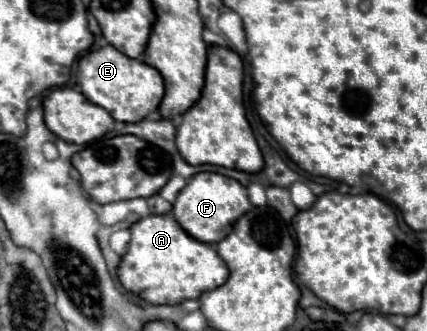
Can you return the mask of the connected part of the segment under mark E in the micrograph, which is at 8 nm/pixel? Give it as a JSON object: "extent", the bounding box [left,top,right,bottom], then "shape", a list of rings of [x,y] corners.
{"extent":[78,45,164,123],"shape":[[[112,45],[90,51],[78,61],[78,85],[88,101],[104,107],[116,121],[138,123],[154,113],[164,97],[162,75],[140,59],[130,59]]]}

